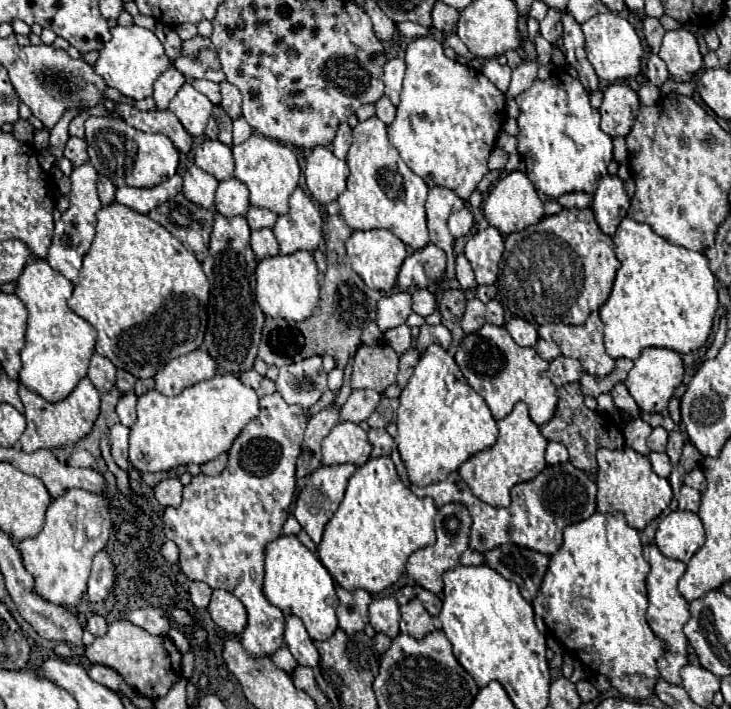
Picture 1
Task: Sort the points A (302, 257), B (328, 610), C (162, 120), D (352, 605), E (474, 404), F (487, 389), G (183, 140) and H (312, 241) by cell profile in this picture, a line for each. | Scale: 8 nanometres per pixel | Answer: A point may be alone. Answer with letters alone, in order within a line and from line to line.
A
B
C G
D
E
F
H

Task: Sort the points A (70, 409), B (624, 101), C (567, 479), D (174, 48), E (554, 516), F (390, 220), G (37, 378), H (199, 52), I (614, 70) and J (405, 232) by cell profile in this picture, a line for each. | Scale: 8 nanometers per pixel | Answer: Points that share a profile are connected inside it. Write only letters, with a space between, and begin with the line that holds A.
A
B
C E
D
F J
G
H
I

